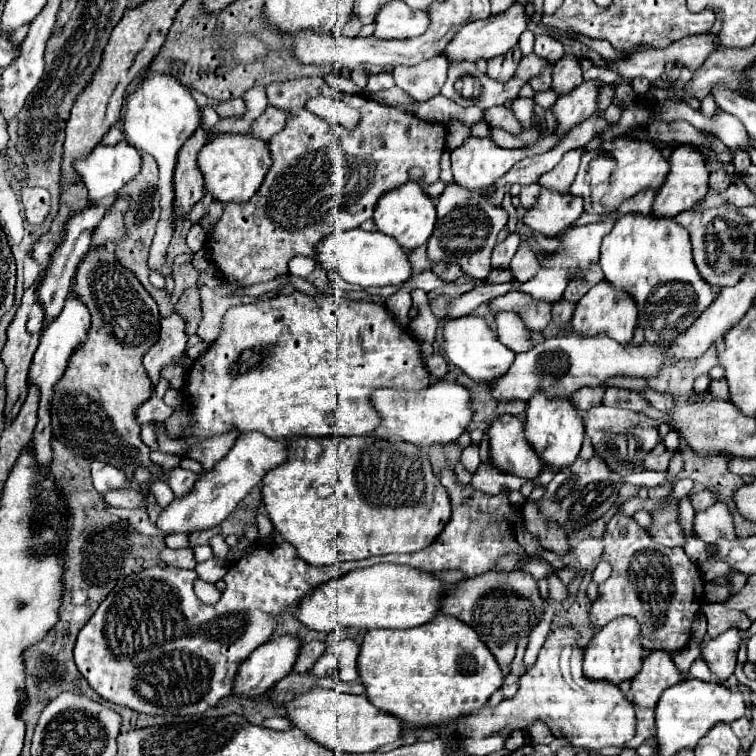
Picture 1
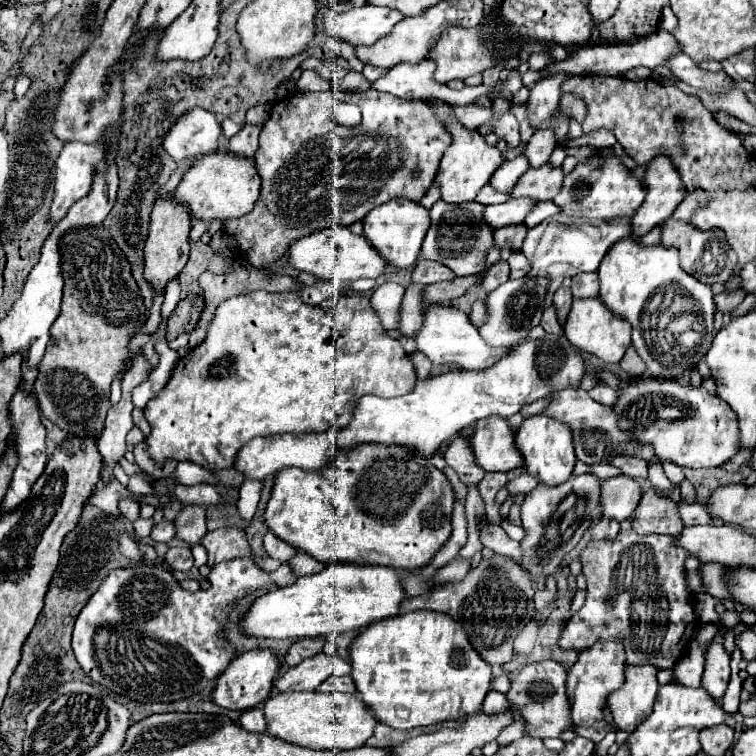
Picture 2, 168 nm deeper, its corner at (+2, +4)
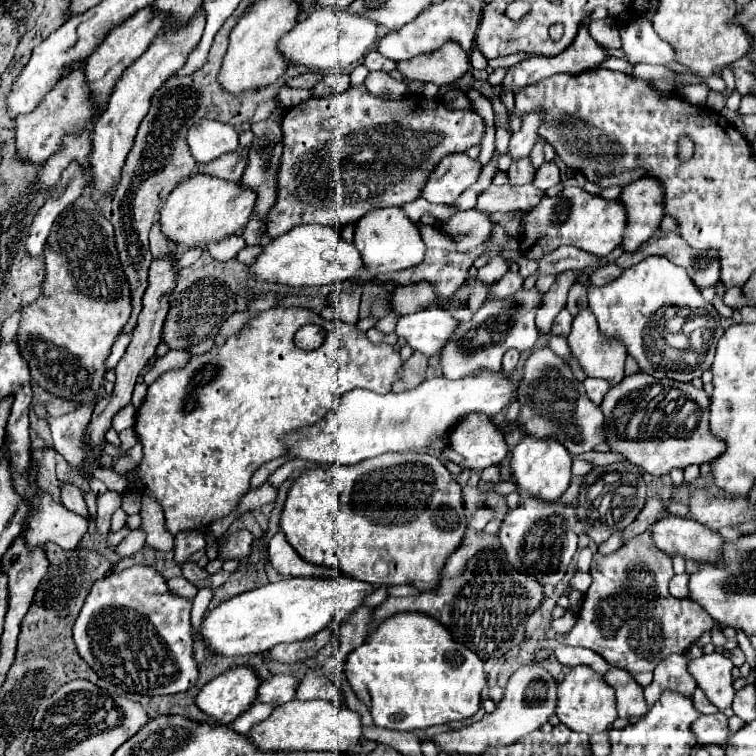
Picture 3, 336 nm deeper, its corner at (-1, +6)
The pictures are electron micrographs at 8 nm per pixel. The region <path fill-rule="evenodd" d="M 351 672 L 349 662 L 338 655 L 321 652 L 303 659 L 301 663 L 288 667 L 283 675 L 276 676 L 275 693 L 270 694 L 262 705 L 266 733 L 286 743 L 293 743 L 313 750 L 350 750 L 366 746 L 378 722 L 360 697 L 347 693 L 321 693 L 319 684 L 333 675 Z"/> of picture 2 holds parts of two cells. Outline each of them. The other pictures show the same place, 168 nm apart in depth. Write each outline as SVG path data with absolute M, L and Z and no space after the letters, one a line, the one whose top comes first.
M321 652L303 659L301 663L288 667L283 675L276 676L275 693L290 691L316 691L319 684L333 675L347 675L351 672L349 662L338 655L325 655Z
M319 690L272 693L262 708L268 735L313 750L364 747L378 724L363 700L347 693L321 693Z

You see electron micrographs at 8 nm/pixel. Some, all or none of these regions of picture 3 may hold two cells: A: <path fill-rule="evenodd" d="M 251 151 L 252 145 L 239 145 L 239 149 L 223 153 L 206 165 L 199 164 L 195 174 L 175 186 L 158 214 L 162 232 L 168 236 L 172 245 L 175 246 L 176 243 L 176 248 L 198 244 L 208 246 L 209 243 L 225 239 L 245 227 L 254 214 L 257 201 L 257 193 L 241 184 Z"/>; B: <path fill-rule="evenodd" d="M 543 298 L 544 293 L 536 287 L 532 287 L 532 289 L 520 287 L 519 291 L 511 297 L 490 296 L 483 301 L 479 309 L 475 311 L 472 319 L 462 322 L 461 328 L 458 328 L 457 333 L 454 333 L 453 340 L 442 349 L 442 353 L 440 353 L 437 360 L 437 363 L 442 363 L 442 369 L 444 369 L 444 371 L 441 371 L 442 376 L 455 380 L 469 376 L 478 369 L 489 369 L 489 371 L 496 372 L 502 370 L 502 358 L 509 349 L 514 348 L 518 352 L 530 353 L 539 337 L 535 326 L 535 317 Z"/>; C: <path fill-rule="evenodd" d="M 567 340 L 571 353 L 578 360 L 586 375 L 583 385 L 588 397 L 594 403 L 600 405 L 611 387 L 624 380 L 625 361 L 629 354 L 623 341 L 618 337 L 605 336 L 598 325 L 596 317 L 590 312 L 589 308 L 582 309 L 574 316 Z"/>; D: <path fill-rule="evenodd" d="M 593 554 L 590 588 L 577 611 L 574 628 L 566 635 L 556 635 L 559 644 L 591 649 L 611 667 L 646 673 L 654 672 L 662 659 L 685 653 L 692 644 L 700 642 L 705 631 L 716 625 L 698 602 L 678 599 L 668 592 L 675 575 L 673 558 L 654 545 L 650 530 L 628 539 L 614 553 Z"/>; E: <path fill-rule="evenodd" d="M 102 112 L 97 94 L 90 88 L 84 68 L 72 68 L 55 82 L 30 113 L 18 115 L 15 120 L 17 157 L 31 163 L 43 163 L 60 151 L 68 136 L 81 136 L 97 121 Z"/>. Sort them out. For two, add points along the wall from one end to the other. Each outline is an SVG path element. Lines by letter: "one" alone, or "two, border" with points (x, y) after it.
A: two, border (197, 171), (219, 176), (240, 182)
B: one
C: two, border (586, 378), (592, 376), (605, 379), (613, 384)
D: one
E: one

